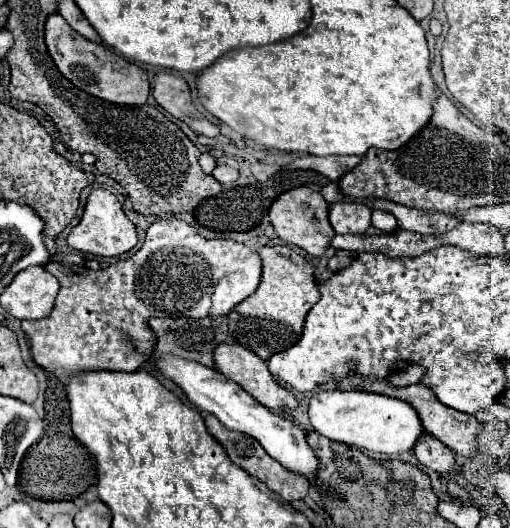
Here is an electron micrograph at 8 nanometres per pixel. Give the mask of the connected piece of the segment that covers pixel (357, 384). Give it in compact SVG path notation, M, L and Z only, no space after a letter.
M350 372L350 376L344 376L342 380L336 382L336 388L340 390L366 390L366 392L376 392L376 394L384 394L384 396L390 396L390 398L398 398L398 400L404 400L408 402L420 416L420 422L422 422L422 428L436 436L438 440L442 440L448 448L452 448L454 452L460 452L464 456L472 456L474 450L476 450L476 434L482 432L482 424L472 416L472 414L462 414L458 410L452 410L448 406L444 406L436 396L434 392L424 386L424 384L412 384L412 386L392 386L388 380L362 380L362 376L358 376L356 372Z

